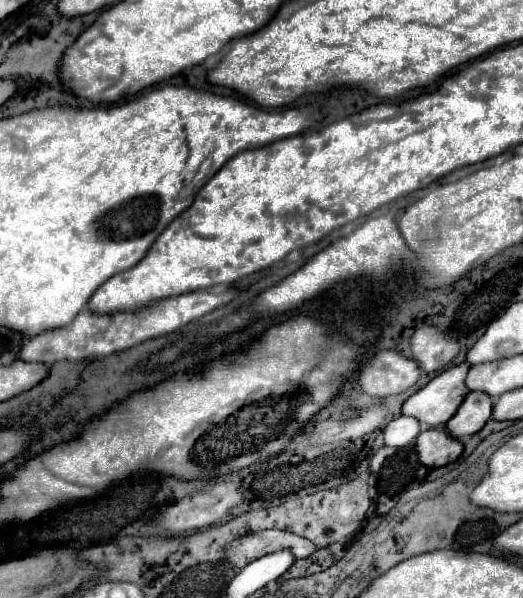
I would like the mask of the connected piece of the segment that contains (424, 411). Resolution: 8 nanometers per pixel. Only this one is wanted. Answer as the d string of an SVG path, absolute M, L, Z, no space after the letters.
M467 362L441 372L425 388L403 402L401 414L417 418L423 430L445 426L469 392L465 386L467 372Z

